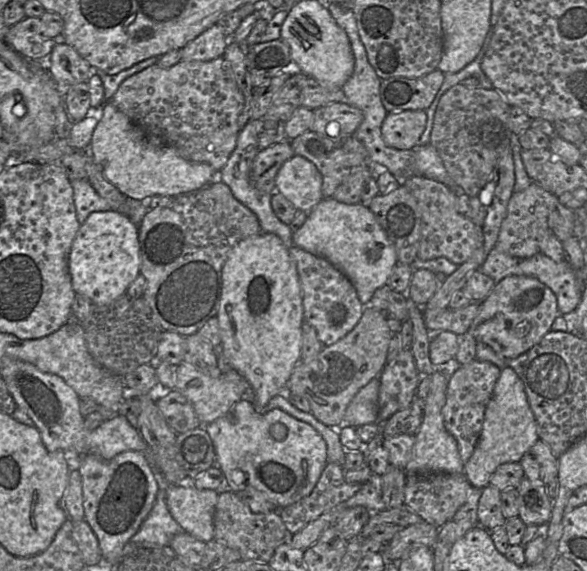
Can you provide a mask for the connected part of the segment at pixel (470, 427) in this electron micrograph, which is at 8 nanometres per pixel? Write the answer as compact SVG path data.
M474 359L464 365L451 365L446 401L442 409L446 430L456 439L459 454L466 463L474 452L482 431L485 411L500 376L501 369L491 362Z

